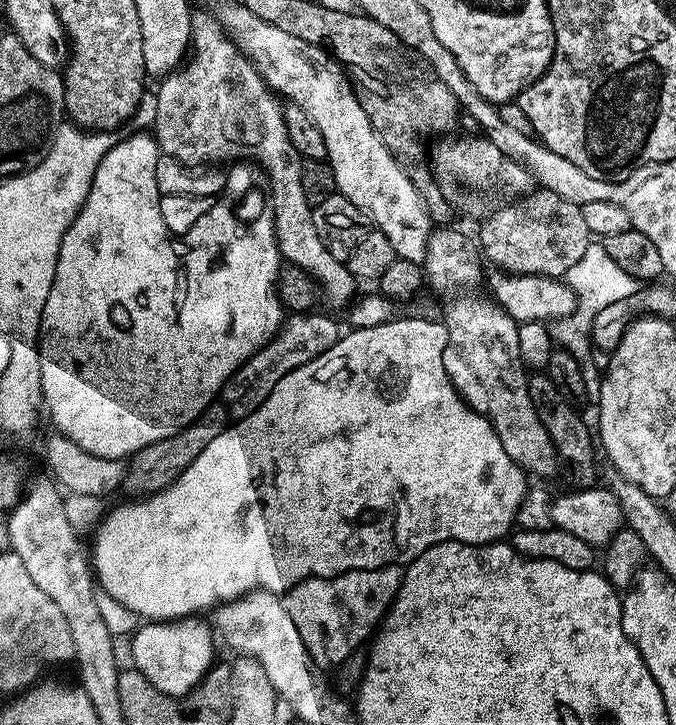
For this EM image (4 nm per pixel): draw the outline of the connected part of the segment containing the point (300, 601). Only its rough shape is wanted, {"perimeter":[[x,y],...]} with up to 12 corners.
{"perimeter":[[395,564],[317,576],[286,603],[317,665],[339,666],[383,619]]}

